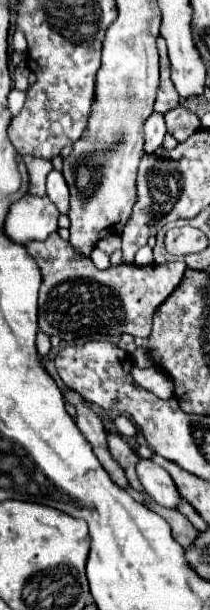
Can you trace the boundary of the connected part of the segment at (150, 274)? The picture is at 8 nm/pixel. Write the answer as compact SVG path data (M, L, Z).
M52 233L46 241L32 241L30 245L26 245L26 251L30 253L30 257L38 263L38 269L42 273L42 287L40 287L40 301L38 301L38 327L40 331L44 331L46 335L58 335L62 341L74 341L74 339L80 339L80 337L92 337L94 333L98 335L122 335L122 333L130 333L132 337L150 337L152 333L152 319L154 319L154 313L156 309L170 297L170 293L180 285L182 277L184 277L184 271L188 269L186 263L164 263L164 265L148 265L148 267L138 267L138 265L118 265L118 267L110 267L106 271L100 271L94 267L94 263L90 259L84 259L84 257L78 257L72 249L70 249L70 243L64 241L58 233Z

